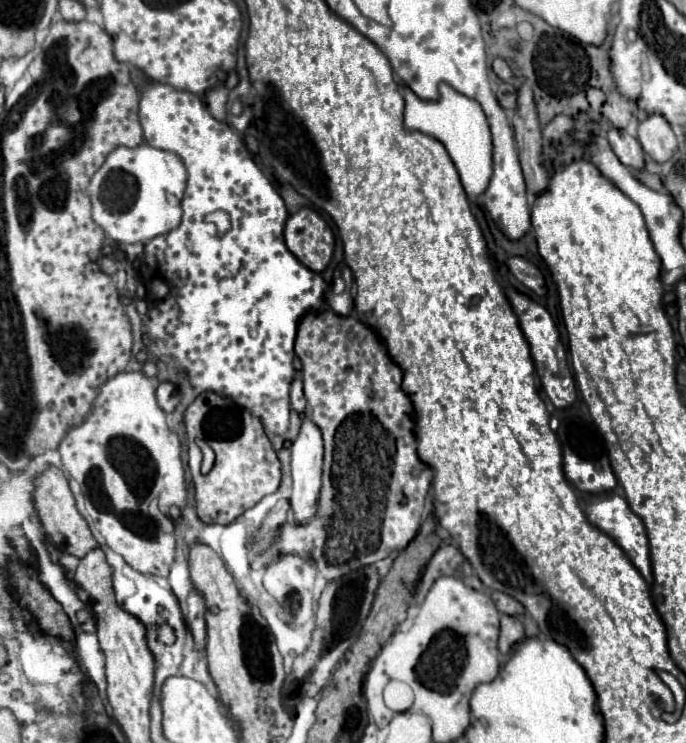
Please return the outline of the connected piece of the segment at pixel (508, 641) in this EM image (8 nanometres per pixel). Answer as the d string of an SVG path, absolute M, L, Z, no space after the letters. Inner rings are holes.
M502 615L500 619L500 641L498 641L498 649L500 653L508 655L512 651L512 647L524 637L524 629L520 619L514 619L510 615Z

